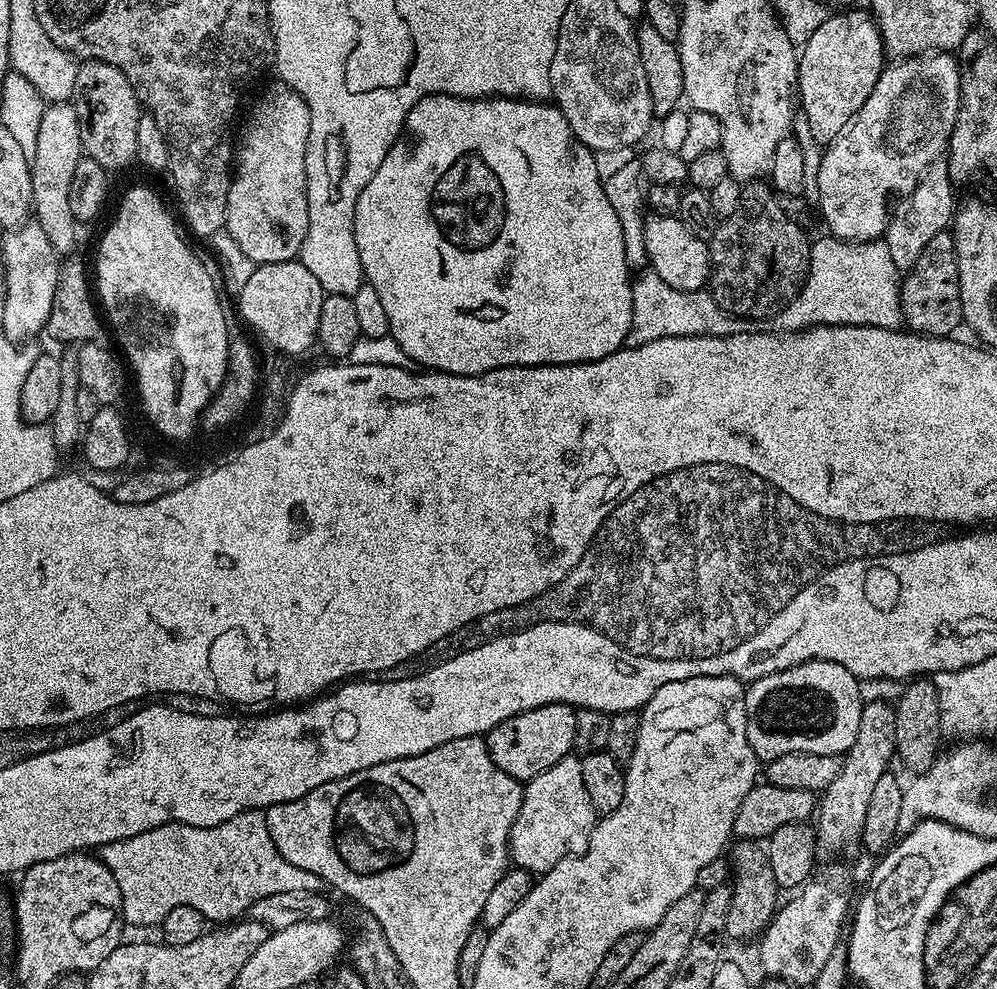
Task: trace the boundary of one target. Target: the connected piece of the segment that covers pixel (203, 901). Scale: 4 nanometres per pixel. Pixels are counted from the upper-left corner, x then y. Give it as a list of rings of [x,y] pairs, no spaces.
[[[260,810],[243,812],[209,828],[163,824],[154,830],[134,834],[134,838],[105,844],[98,855],[110,874],[114,874],[114,882],[118,882],[123,919],[129,925],[159,925],[174,906],[194,906],[194,910],[202,910],[204,919],[209,922],[232,922],[251,910],[254,902],[270,898],[270,894],[286,894],[289,890],[320,892],[322,888],[318,874],[310,874],[310,870],[302,870],[278,854],[278,846],[274,846],[274,838],[270,838],[270,830],[266,830],[264,812]]]

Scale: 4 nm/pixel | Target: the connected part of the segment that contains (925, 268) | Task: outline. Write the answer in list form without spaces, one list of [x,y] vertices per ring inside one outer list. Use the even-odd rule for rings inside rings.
[[[951,231],[934,234],[922,250],[918,262],[907,269],[900,282],[900,314],[903,323],[917,334],[951,337],[956,327],[961,327],[964,315],[958,286],[958,258]]]

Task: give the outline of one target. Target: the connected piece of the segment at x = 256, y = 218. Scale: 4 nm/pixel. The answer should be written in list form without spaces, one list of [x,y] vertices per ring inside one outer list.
[[[268,88],[248,116],[244,137],[238,140],[238,155],[234,160],[232,185],[226,202],[224,228],[238,242],[242,254],[256,264],[286,262],[299,257],[300,247],[308,229],[308,200],[306,199],[306,146],[310,134],[310,110],[293,88]]]

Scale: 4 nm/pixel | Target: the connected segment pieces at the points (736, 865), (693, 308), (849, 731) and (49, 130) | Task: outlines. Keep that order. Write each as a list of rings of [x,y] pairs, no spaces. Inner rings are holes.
[[[737,839],[730,848],[730,876],[732,897],[726,910],[727,939],[732,941],[759,937],[772,921],[778,907],[778,885],[774,870],[770,870],[767,851],[755,840]]]
[[[651,270],[633,279],[632,325],[627,338],[629,345],[654,342],[658,338],[733,336],[735,332],[745,331],[745,328],[745,321],[725,314],[717,306],[711,291],[674,290],[674,286],[666,286],[666,282],[662,282],[662,278],[658,278],[658,274]]]
[[[829,660],[802,662],[798,666],[790,666],[781,672],[775,672],[769,676],[763,676],[751,681],[744,693],[744,701],[746,702],[746,734],[750,738],[750,746],[754,750],[756,757],[764,762],[778,758],[782,754],[794,754],[795,752],[830,754],[831,756],[843,757],[844,753],[850,750],[850,746],[854,746],[854,737],[858,734],[858,718],[862,718],[862,710],[866,703],[860,697],[860,685],[861,681],[857,680],[854,674],[850,674],[850,670],[846,670],[846,666],[838,666],[838,662],[830,662]]]
[[[49,103],[42,114],[38,129],[37,146],[32,165],[32,212],[35,223],[46,230],[50,246],[58,254],[68,254],[76,244],[78,222],[70,210],[70,181],[74,178],[74,166],[78,166],[80,147],[80,123],[71,103]]]

